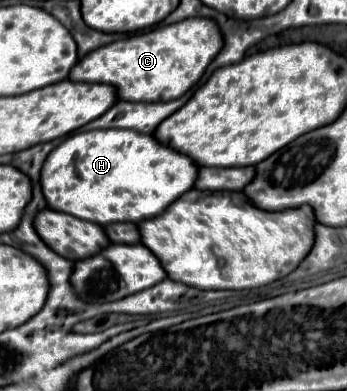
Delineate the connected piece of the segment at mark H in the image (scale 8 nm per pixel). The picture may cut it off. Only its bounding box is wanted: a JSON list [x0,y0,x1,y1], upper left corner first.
[41,130,197,224]

